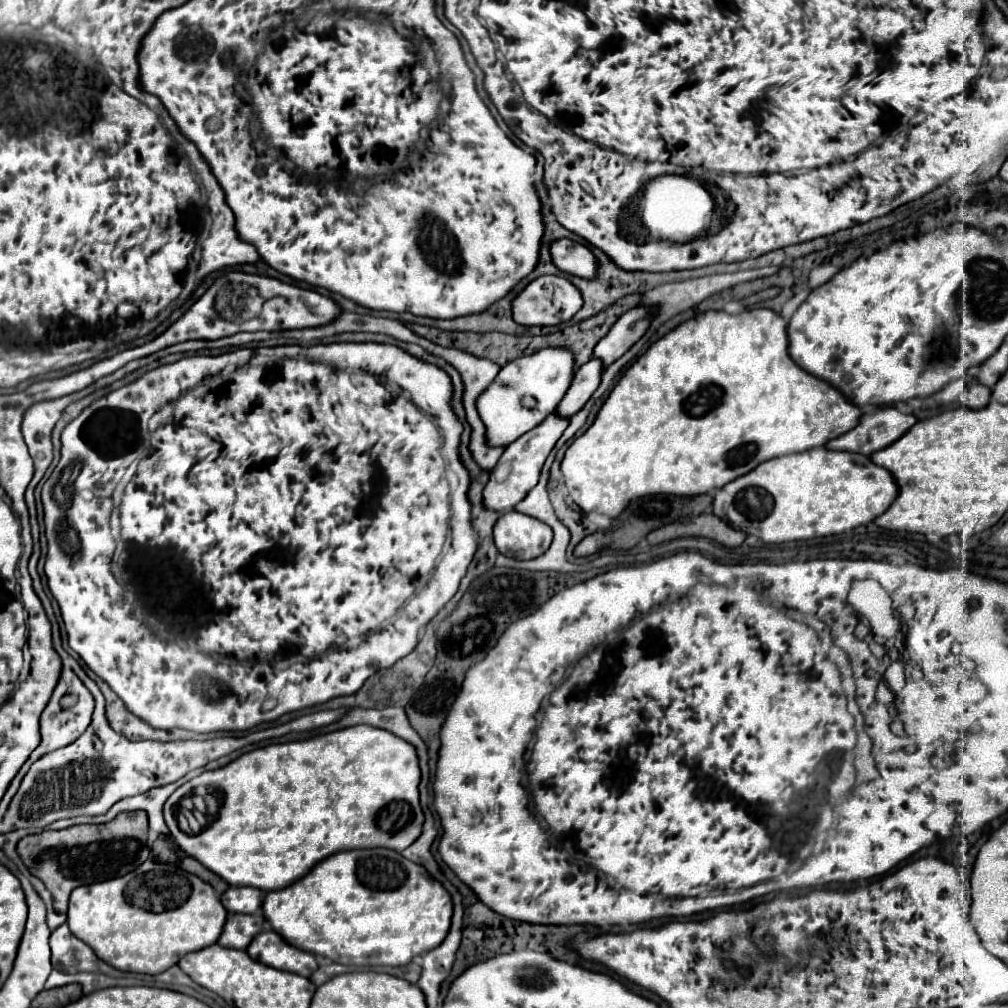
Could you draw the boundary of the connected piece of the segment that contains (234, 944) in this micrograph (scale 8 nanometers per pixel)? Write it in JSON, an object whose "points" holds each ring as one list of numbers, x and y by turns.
{"points":[[230,913,226,919,226,925,224,925,224,931,218,939,218,945,230,947,230,949,246,949,250,945,250,941,254,939,254,935,260,933,262,925,264,925,262,913,258,913,258,915]]}

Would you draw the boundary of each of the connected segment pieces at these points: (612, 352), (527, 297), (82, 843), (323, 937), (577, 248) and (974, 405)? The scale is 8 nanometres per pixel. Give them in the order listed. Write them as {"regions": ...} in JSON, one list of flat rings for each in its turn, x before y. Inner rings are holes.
{"regions":[[[634,307,634,309,626,311,610,327,610,331,594,347,594,355,592,355,594,359,602,361,602,369,608,369,616,359,620,359,644,335,652,317,654,317,652,309]],[[542,275,528,283,512,301,512,317,520,325,558,325,568,321,582,307,582,295,578,289,564,277]],[[144,811,120,813,104,825,74,825,62,831,42,831,18,841,18,855,30,873,44,881,52,895,54,911,66,913,68,897,78,885,90,885,126,875,140,867,148,855,148,817]],[[354,849,326,857,308,875,284,889,268,891,262,911,272,929,286,939,286,943,302,951,328,957,342,965,398,967,408,965,412,957,422,955,442,943,446,931,450,929,452,899,422,865,404,859,400,853,390,849]],[[558,239,550,245,550,255,554,265,570,275,592,279,596,271,594,255,590,255,590,249,572,241,572,239]],[[972,383,966,391,964,391,964,403,970,407,970,409,982,409,990,403,990,397,992,397,992,391,990,387,982,385,982,383]]]}

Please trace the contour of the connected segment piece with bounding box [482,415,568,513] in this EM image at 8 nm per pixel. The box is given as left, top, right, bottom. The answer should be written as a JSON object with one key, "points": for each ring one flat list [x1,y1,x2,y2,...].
{"points":[[550,415,550,419,544,419,534,431,530,431,522,439,518,439,518,443,512,443,510,447,504,449,500,461,490,471,490,479,482,491,482,497,484,497,482,503,486,509,490,507,490,511,498,511,498,513,514,509,514,505,518,505,528,495,528,491,532,487,536,487,542,463,546,461,548,453,560,439,562,431,566,429,566,423,568,423,568,419,558,419,558,415]]}

